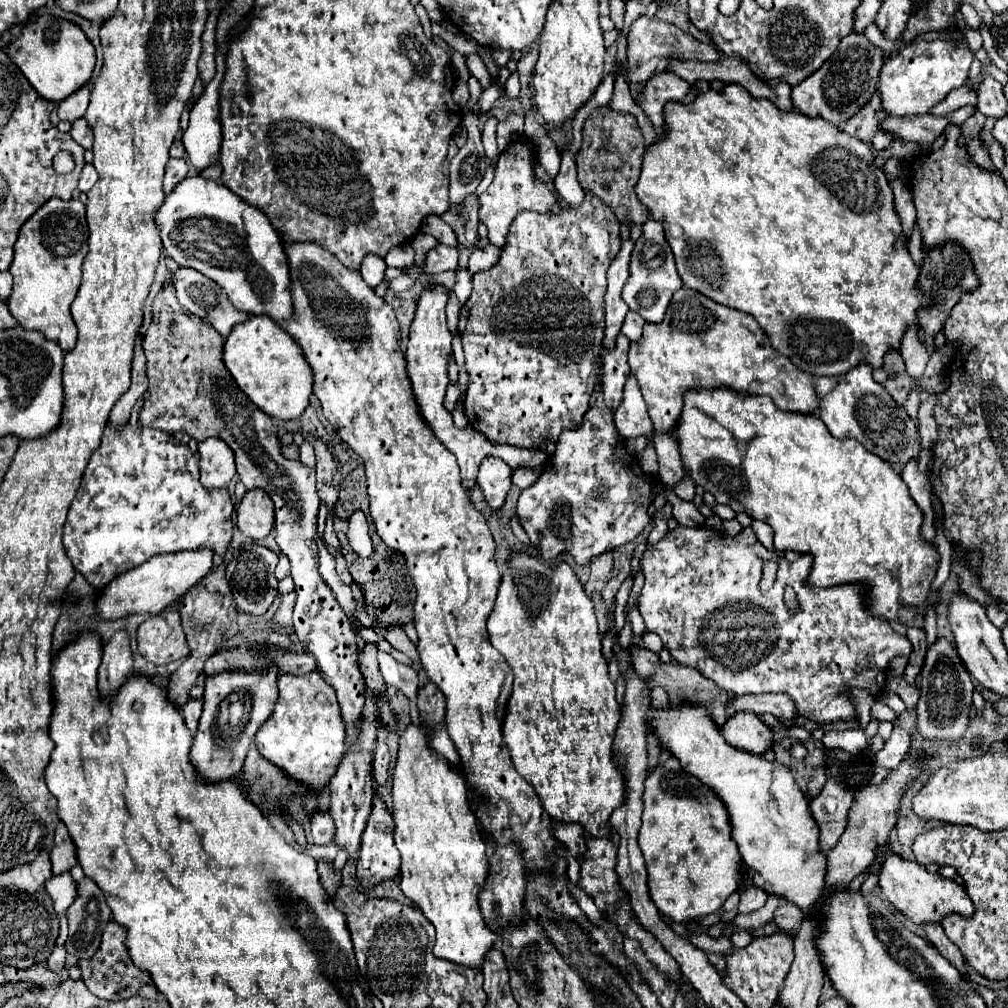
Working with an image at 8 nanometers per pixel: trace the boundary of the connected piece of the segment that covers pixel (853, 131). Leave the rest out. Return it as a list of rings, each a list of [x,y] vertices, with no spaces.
[[[876,90],[874,96],[870,98],[868,104],[862,106],[862,110],[858,110],[858,114],[854,114],[846,124],[844,124],[844,132],[850,136],[860,138],[862,142],[870,142],[874,132],[878,132],[878,122],[882,122],[882,118],[886,118],[886,110],[882,106],[880,100],[880,92]]]

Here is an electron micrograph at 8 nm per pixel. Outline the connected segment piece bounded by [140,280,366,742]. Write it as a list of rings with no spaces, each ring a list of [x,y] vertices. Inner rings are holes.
[[[168,280],[162,290],[156,294],[152,302],[152,324],[148,326],[144,334],[144,354],[148,358],[148,398],[144,400],[144,406],[140,410],[140,426],[154,426],[164,432],[188,432],[198,442],[214,436],[222,438],[236,454],[236,468],[240,474],[242,484],[250,488],[262,488],[270,494],[276,506],[276,544],[280,546],[280,552],[290,560],[292,568],[292,580],[296,586],[296,608],[294,608],[294,630],[298,634],[298,640],[302,642],[304,650],[316,658],[318,674],[336,690],[342,718],[346,722],[346,742],[354,738],[354,722],[358,722],[358,714],[364,710],[364,692],[366,684],[358,668],[358,644],[356,636],[350,628],[348,618],[344,616],[342,608],[336,602],[334,592],[330,586],[322,580],[318,572],[318,546],[314,540],[316,534],[316,520],[318,520],[318,508],[320,498],[316,494],[316,472],[310,466],[304,466],[302,462],[290,462],[280,454],[280,442],[276,436],[276,426],[268,414],[264,414],[254,402],[236,386],[234,378],[224,366],[222,360],[222,346],[224,338],[202,318],[190,314],[176,298],[174,292],[174,280]]]

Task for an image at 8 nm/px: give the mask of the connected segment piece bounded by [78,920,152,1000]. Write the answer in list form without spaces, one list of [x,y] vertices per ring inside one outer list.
[[[110,920],[110,926],[106,926],[106,934],[102,936],[100,950],[94,954],[94,958],[78,962],[78,968],[82,970],[82,982],[92,990],[92,994],[98,994],[98,998],[124,1000],[124,998],[136,996],[138,990],[140,990],[140,986],[152,984],[150,974],[138,970],[130,962],[128,950],[124,946],[124,938],[126,938],[126,930],[122,930],[122,926],[118,926],[116,922]]]

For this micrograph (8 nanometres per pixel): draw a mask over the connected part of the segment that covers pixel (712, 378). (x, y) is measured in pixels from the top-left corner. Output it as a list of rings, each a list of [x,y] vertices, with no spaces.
[[[680,288],[678,304],[672,304],[668,310],[668,316],[660,324],[646,324],[644,326],[644,338],[642,342],[632,342],[628,352],[628,364],[632,374],[638,380],[638,386],[642,390],[642,396],[648,404],[648,414],[654,422],[654,432],[672,434],[678,426],[682,406],[684,406],[684,394],[688,390],[702,390],[702,388],[730,388],[740,394],[752,394],[752,396],[770,396],[774,404],[784,412],[798,412],[798,414],[814,414],[818,410],[818,394],[816,394],[816,376],[800,370],[772,348],[766,332],[750,318],[750,314],[742,314],[740,310],[714,304],[710,298]]]

